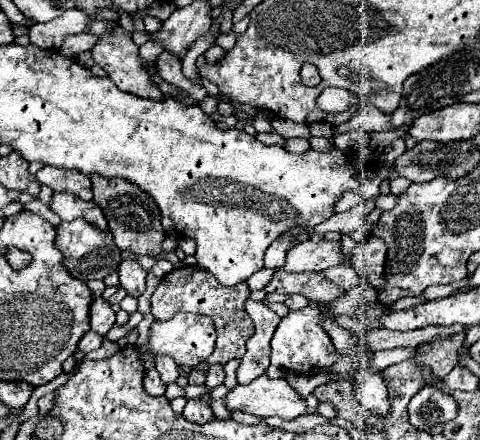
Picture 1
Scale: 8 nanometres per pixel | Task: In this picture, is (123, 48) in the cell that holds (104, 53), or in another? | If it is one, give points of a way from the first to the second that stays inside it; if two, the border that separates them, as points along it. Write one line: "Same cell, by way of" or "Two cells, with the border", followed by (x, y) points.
Same cell, by way of (117, 53)

